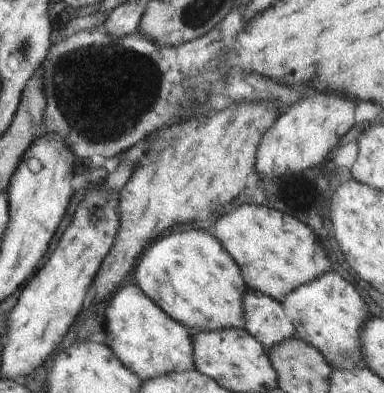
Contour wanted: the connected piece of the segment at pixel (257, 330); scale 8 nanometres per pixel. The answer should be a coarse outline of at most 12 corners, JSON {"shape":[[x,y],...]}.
{"shape":[[248,288],[245,329],[265,349],[295,338],[280,301]]}

